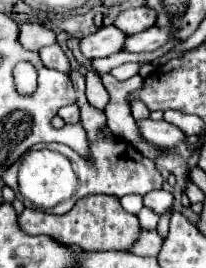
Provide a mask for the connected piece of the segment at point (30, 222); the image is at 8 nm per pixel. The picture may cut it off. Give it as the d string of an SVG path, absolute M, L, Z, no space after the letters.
M88 195L86 199L80 199L66 215L52 215L26 207L18 215L18 225L28 235L50 235L54 241L64 243L68 247L78 247L80 251L126 249L132 247L140 235L138 217L126 213L120 201L112 195Z

